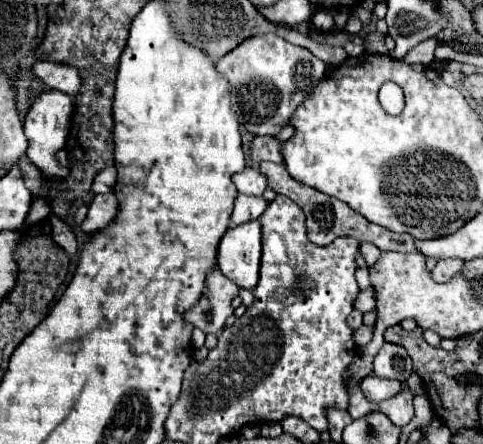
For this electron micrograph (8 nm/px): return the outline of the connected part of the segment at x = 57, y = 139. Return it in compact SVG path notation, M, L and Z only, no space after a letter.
M55 89L43 91L31 105L27 117L25 117L25 135L29 141L29 149L27 149L27 157L31 159L31 163L35 163L41 173L45 177L55 177L55 179L63 179L69 175L69 169L61 167L55 161L55 151L65 147L65 137L67 137L67 119L73 111L73 103L71 99Z

